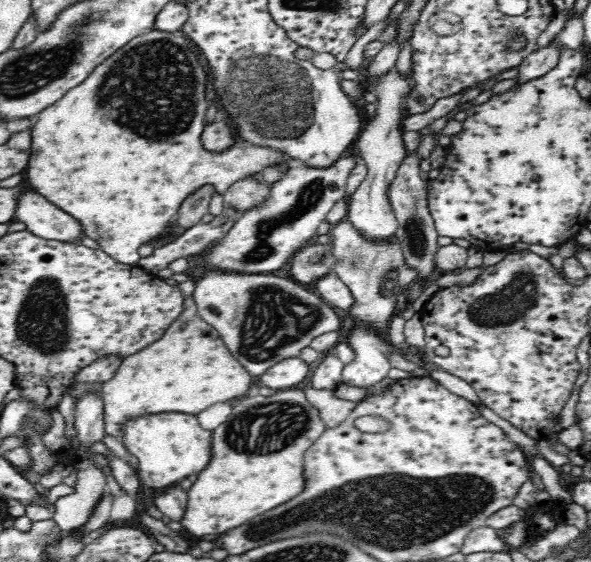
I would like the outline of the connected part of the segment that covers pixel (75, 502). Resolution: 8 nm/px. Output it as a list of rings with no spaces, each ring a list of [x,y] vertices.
[[[77,449],[74,451],[83,456],[81,463],[73,465],[80,469],[76,492],[59,497],[52,508],[52,518],[57,522],[62,533],[71,534],[86,524],[95,504],[101,499],[101,496],[107,494],[105,476],[88,460],[92,453]]]

